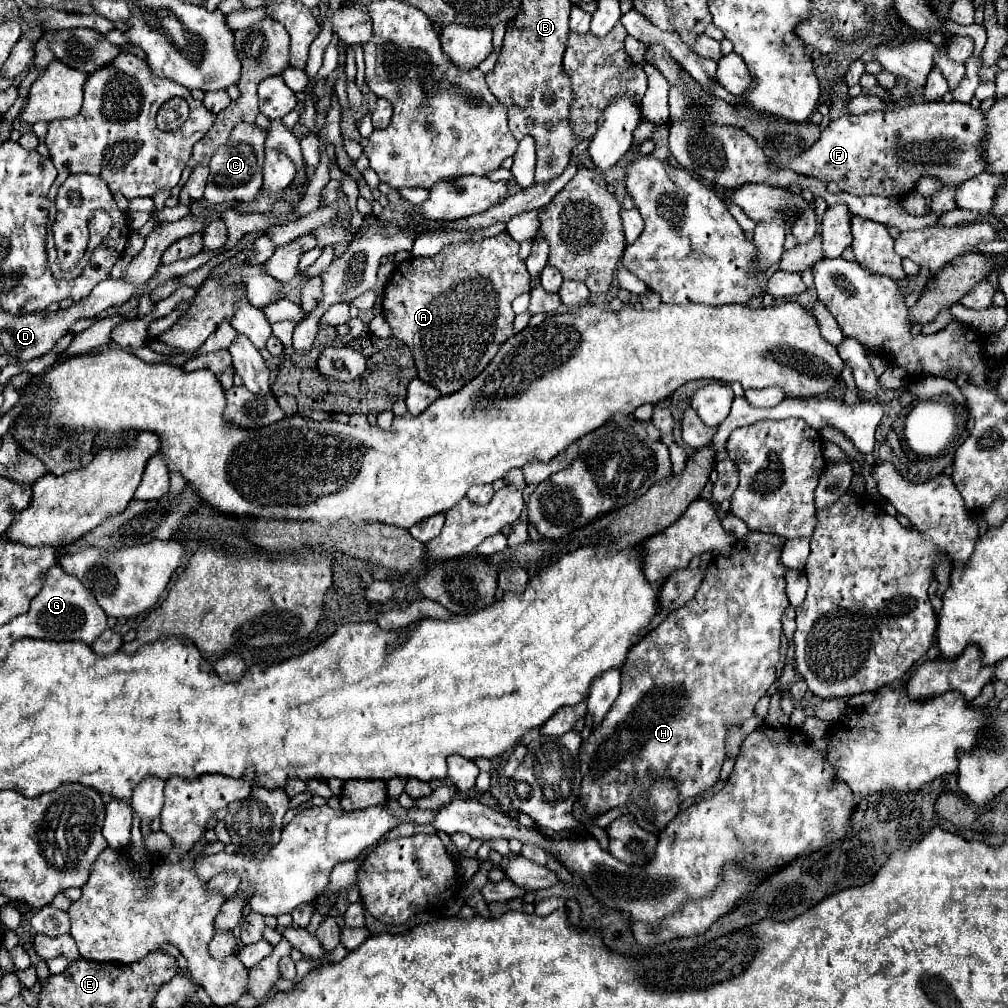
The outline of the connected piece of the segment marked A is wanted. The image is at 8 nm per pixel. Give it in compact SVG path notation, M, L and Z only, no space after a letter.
M503 231L481 241L445 245L435 257L409 257L395 267L391 279L387 281L383 317L393 331L393 337L411 349L419 379L439 389L441 395L455 393L459 387L475 379L491 357L495 357L501 343L515 333L515 313L511 303L515 297L529 291L529 273L517 251L519 243L513 241L507 231Z

